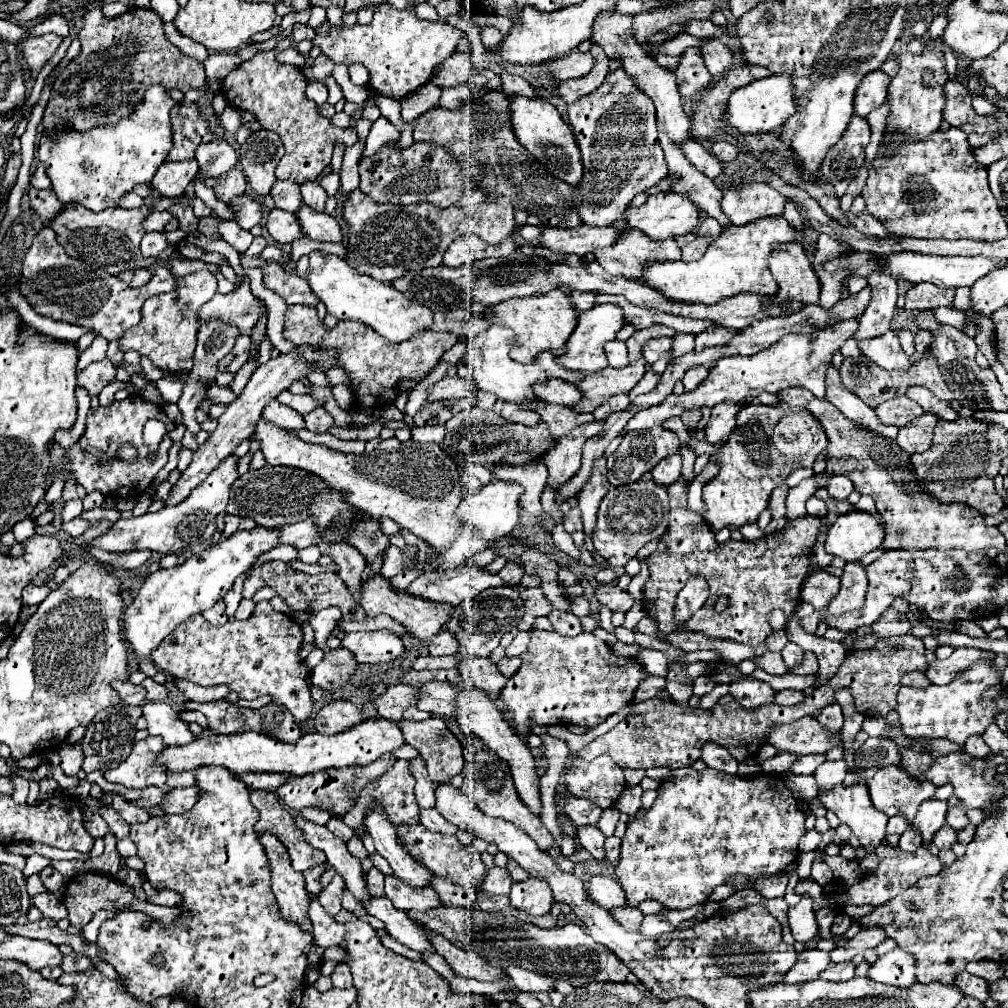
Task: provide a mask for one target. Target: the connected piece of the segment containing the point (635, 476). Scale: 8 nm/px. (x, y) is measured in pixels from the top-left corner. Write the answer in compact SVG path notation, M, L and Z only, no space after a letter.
M656 425L656 427L650 427L650 429L634 429L634 431L628 431L626 437L622 439L620 447L608 457L608 481L614 485L614 487L620 487L620 485L628 485L628 483L636 483L644 473L652 471L662 459L678 453L680 449L680 439L676 433Z

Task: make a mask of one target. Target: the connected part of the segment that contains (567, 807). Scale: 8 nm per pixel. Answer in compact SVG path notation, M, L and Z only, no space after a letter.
M568 797L564 803L564 813L572 819L572 823L578 825L596 825L600 819L602 809L592 805L588 799L582 797Z

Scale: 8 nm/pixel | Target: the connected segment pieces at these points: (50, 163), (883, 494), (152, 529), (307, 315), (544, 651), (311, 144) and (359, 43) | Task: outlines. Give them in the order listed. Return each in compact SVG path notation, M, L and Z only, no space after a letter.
M150 85L134 109L130 117L114 123L90 129L86 133L74 131L74 129L56 129L52 137L40 137L38 145L38 159L46 165L46 173L52 181L52 187L60 199L60 203L80 203L82 207L100 213L110 207L118 207L118 199L126 193L132 193L134 185L150 183L156 169L164 163L168 151L172 149L172 129L170 129L170 109L176 105L176 101L168 95L166 87L162 85Z
M782 389L778 397L790 407L808 409L820 421L828 437L824 473L848 475L854 481L858 493L866 493L874 499L876 509L886 523L886 537L882 541L882 549L1006 549L1004 535L998 531L998 527L988 527L980 511L968 507L966 503L942 503L936 501L930 493L926 493L920 487L918 477L914 475L910 453L906 453L894 439L886 439L866 427L856 425L828 401L816 399L808 389Z
M230 455L190 493L182 505L164 507L158 513L144 513L140 517L118 519L106 535L92 541L92 547L112 553L124 553L132 549L150 549L154 553L202 553L222 537L230 487L238 477L238 457Z
M304 305L288 307L284 337L294 345L310 343L314 347L338 349L340 351L338 365L348 371L352 379L352 389L356 391L354 393L356 405L362 409L384 407L386 403L390 403L390 399L396 399L396 383L400 379L410 377L414 381L420 381L438 363L442 353L448 351L458 341L458 337L452 333L426 331L418 333L418 337L412 337L410 341L390 343L368 325L362 325L360 321L338 321L336 327L320 325L316 307L304 307Z
M532 628L529 635L530 643L522 655L522 667L508 679L500 695L500 701L508 705L508 715L518 725L522 739L530 735L530 717L540 725L570 723L578 727L596 727L630 705L640 681L650 677L638 659L616 655L594 633L560 637L555 631Z
M286 39L276 49L260 51L252 59L244 61L222 81L222 91L232 107L254 113L264 129L272 129L280 135L286 147L286 155L280 159L276 167L276 179L280 181L290 179L302 183L316 179L322 173L322 169L330 163L330 155L336 143L344 143L346 147L350 147L356 143L358 135L352 127L340 129L334 127L330 119L322 117L316 111L316 103L308 101L304 95L306 79L302 71L294 65L282 65L274 59L278 51L288 49L290 45L292 45L290 39Z
M382 3L376 7L374 19L368 25L330 25L330 31L326 35L322 35L316 27L316 37L312 39L312 43L318 45L332 63L362 63L370 71L370 91L400 101L402 97L430 81L436 67L454 53L460 37L462 31L450 27L448 23L422 21L414 17L414 7L394 9L390 3Z

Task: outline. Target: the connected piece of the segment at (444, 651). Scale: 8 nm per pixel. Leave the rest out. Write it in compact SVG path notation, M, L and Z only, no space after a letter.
M446 629L438 633L438 637L432 637L428 643L428 653L432 657L438 655L454 655L458 651L458 643L454 641L454 635L450 635Z

